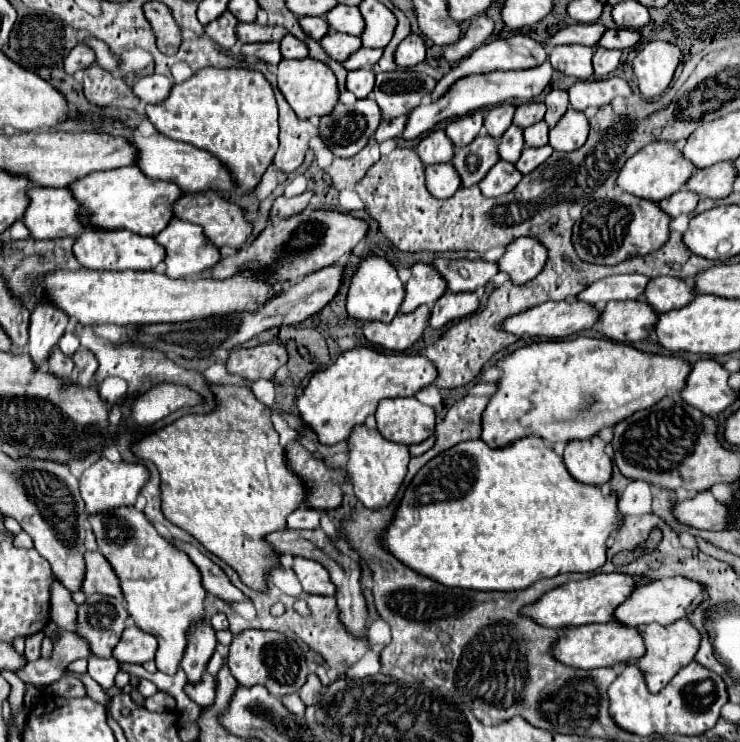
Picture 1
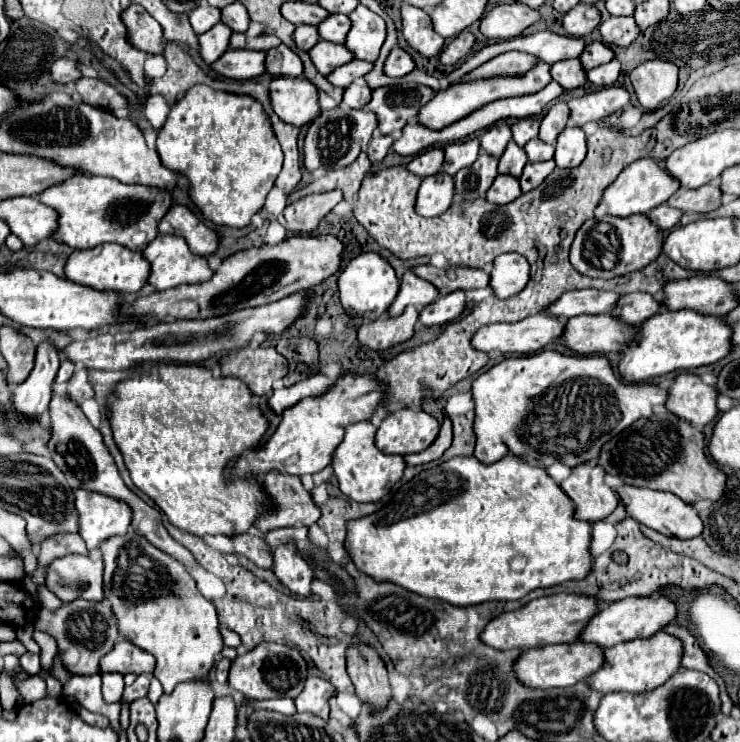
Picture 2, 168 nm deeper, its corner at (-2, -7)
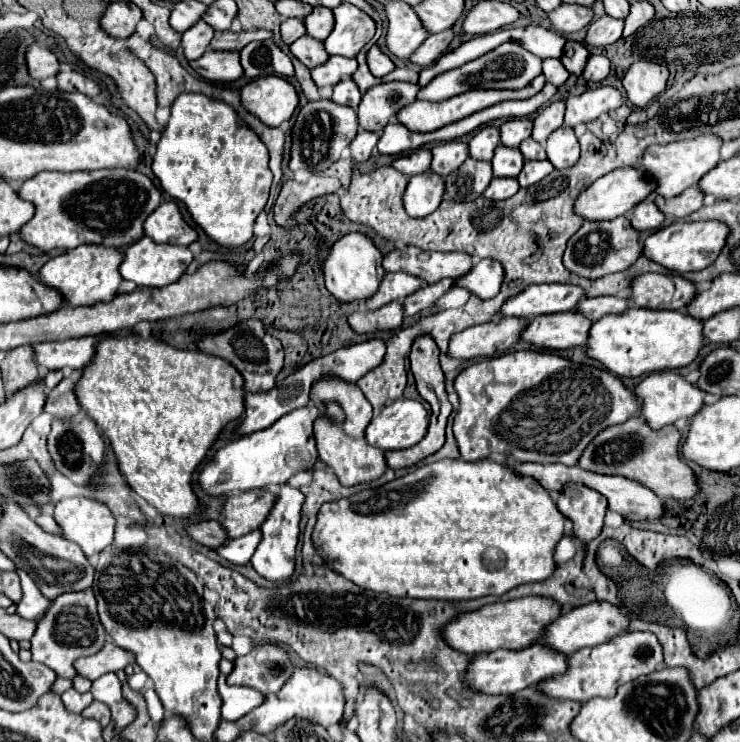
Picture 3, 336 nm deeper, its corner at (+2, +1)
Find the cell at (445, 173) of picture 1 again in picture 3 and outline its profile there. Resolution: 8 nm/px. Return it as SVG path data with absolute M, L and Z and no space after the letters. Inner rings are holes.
M432 170L412 176L404 192L404 208L412 218L424 218L432 214L442 202L444 180Z

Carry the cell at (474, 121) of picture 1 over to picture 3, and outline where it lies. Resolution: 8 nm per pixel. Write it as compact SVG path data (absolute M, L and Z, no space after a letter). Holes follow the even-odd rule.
M460 140L454 142L440 142L432 150L432 172L438 176L448 176L450 172L458 170L462 162L468 158L468 146Z

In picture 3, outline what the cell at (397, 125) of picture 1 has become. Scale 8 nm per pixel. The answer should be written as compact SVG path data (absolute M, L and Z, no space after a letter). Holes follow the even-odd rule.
M360 130L358 136L352 140L350 144L350 152L352 152L352 160L354 162L364 162L370 158L372 150L378 144L378 134L368 132L368 130Z

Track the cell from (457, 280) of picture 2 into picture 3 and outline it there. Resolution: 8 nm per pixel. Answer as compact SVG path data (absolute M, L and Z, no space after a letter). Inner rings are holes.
M406 246L404 250L392 250L384 256L382 268L386 272L402 270L406 274L418 276L426 282L438 282L442 278L460 278L474 266L474 258L464 252L424 252L416 246Z

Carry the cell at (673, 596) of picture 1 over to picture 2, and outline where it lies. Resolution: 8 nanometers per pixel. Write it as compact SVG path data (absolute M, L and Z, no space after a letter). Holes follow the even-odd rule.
M634 596L634 598L626 598L626 600L618 600L608 604L602 612L598 612L586 626L586 630L582 632L580 640L584 642L594 642L602 648L612 648L614 644L620 642L628 642L628 640L638 640L638 638L650 638L652 634L656 634L658 630L662 630L666 624L670 624L674 618L678 616L678 608L676 602L666 598L666 596Z

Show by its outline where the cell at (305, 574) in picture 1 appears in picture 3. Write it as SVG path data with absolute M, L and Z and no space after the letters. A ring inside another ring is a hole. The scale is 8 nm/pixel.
M282 484L268 518L260 526L262 540L254 556L250 558L250 564L262 578L270 582L282 582L294 574L294 554L296 554L296 544L298 544L298 534L300 534L302 504L304 504L304 494L298 488L292 488L290 484Z

